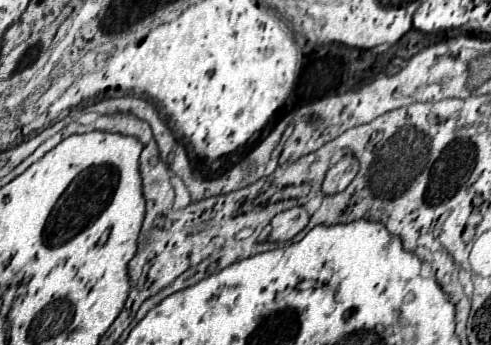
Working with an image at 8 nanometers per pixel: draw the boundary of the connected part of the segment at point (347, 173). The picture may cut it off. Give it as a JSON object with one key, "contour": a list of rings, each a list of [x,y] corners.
{"contour":[[[346,154],[340,162],[336,162],[328,170],[328,174],[324,178],[324,184],[322,184],[322,192],[324,194],[342,192],[354,180],[356,174],[358,174],[358,160],[352,154]]]}

